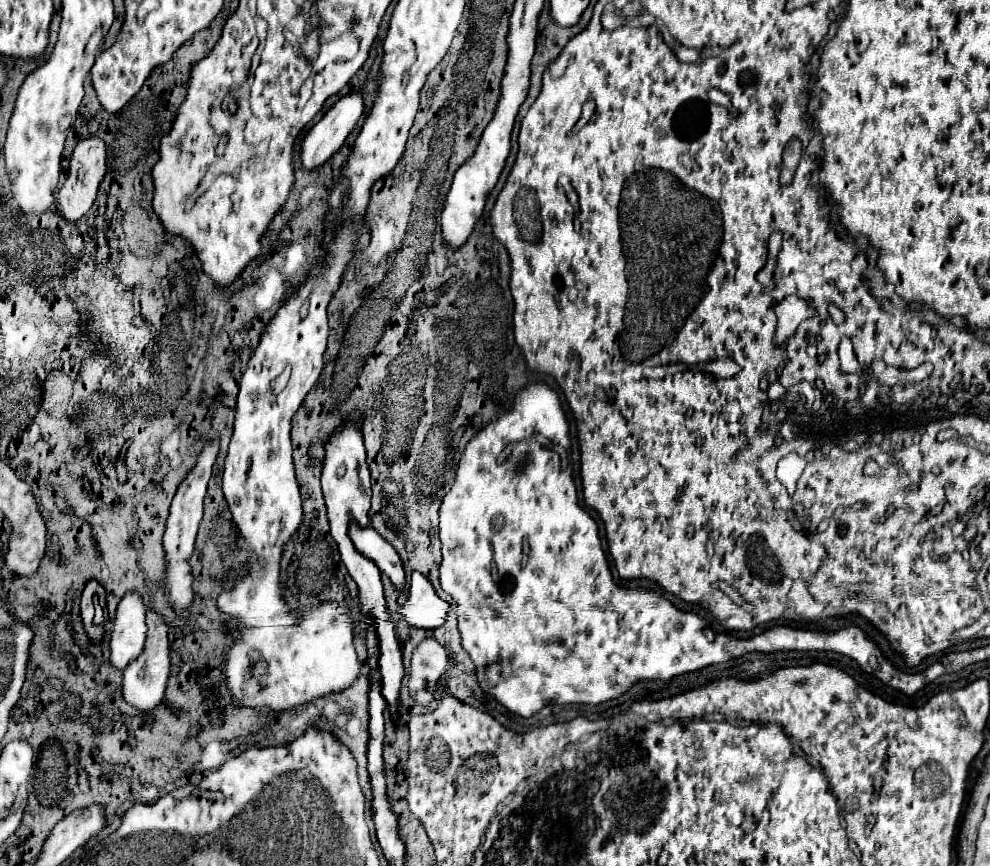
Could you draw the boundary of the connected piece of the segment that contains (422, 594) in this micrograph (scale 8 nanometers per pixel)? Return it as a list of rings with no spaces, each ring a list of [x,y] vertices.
[[[421,573],[411,575],[409,583],[409,597],[399,613],[405,621],[419,629],[437,629],[445,623],[449,611],[449,603],[439,599],[433,585]]]

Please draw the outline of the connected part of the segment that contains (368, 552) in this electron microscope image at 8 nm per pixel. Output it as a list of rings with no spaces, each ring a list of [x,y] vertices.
[[[351,525],[349,533],[351,533],[349,537],[355,543],[355,547],[359,549],[359,553],[363,553],[371,561],[375,561],[379,571],[391,579],[393,587],[397,591],[403,591],[405,589],[405,571],[403,571],[403,563],[401,563],[397,551],[373,527],[359,529],[357,525]]]

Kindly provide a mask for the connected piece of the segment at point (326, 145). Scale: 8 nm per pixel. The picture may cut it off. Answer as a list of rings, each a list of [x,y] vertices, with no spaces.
[[[353,89],[351,93],[343,95],[305,135],[301,143],[303,167],[315,169],[323,165],[335,151],[339,151],[347,135],[355,129],[363,111],[365,103],[361,89]]]

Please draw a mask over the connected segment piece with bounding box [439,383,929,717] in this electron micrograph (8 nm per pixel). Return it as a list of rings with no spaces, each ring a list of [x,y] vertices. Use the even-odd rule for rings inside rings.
[[[535,383],[529,385],[527,389],[519,391],[515,405],[511,411],[501,413],[493,419],[493,423],[485,429],[481,429],[475,439],[471,439],[461,455],[459,467],[457,467],[457,475],[455,475],[455,483],[451,487],[451,491],[443,497],[441,509],[439,509],[439,539],[441,539],[441,553],[443,553],[443,561],[441,561],[441,587],[443,591],[453,597],[455,601],[455,613],[459,619],[459,633],[461,633],[461,645],[463,649],[469,653],[471,661],[477,667],[477,675],[479,675],[479,683],[483,687],[483,691],[491,693],[501,705],[505,705],[509,711],[523,715],[523,717],[531,717],[533,713],[537,713],[539,709],[543,709],[545,705],[569,705],[569,703],[589,703],[589,705],[597,705],[609,699],[617,699],[619,695],[623,695],[633,683],[641,681],[641,679],[657,679],[657,681],[667,681],[675,675],[681,673],[689,673],[689,671],[697,671],[701,667],[713,665],[713,663],[721,663],[727,659],[733,659],[735,655],[749,655],[751,651],[833,651],[839,655],[845,655],[854,660],[865,673],[869,675],[877,675],[883,683],[887,683],[889,687],[903,691],[905,695],[915,695],[919,689],[923,689],[927,685],[927,677],[929,671],[899,671],[895,667],[891,667],[891,661],[887,657],[883,657],[883,653],[879,649],[875,649],[875,643],[871,639],[867,639],[867,635],[859,629],[859,627],[845,627],[837,633],[828,633],[821,631],[799,631],[793,627],[771,627],[769,631],[763,633],[763,637],[751,637],[747,641],[737,641],[737,643],[727,643],[727,645],[719,645],[719,643],[711,643],[707,641],[707,637],[703,635],[703,619],[695,613],[683,613],[679,609],[675,609],[663,595],[661,591],[647,591],[647,589],[625,589],[619,587],[609,571],[609,563],[605,557],[605,551],[601,547],[601,539],[599,539],[599,531],[597,531],[597,523],[589,517],[589,513],[579,507],[577,503],[577,491],[571,479],[571,473],[563,473],[561,465],[559,465],[559,455],[545,449],[535,437],[541,437],[539,433],[539,419],[557,419],[553,415],[557,415],[553,409],[557,409],[557,393],[551,391],[547,385],[543,383]],[[489,663],[521,663],[521,675],[513,673],[509,675],[505,681],[491,685],[485,677],[485,669]]]

